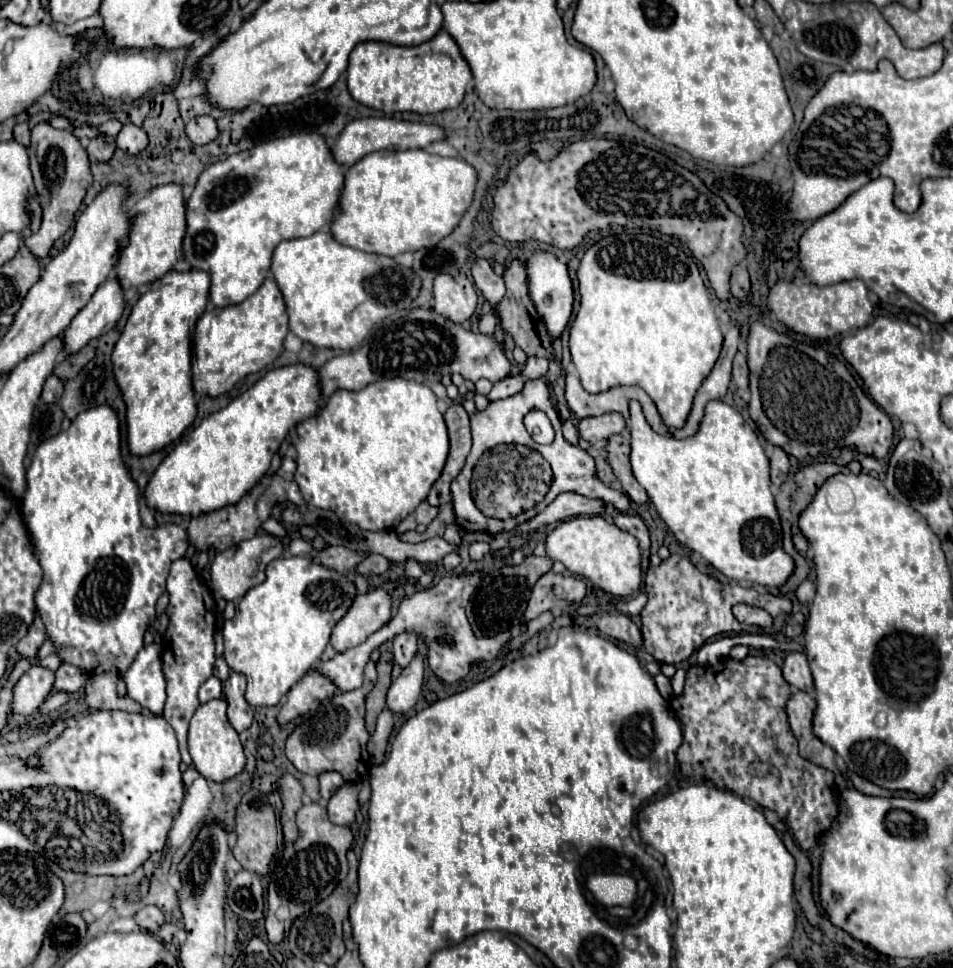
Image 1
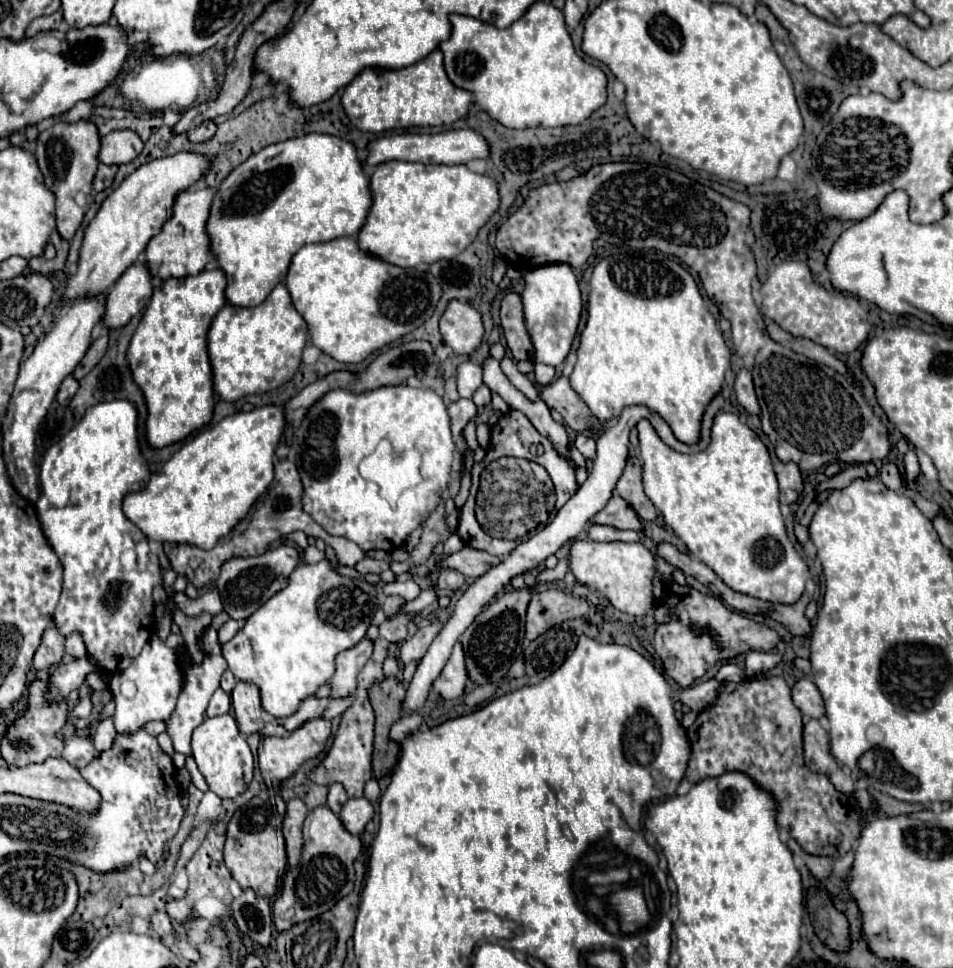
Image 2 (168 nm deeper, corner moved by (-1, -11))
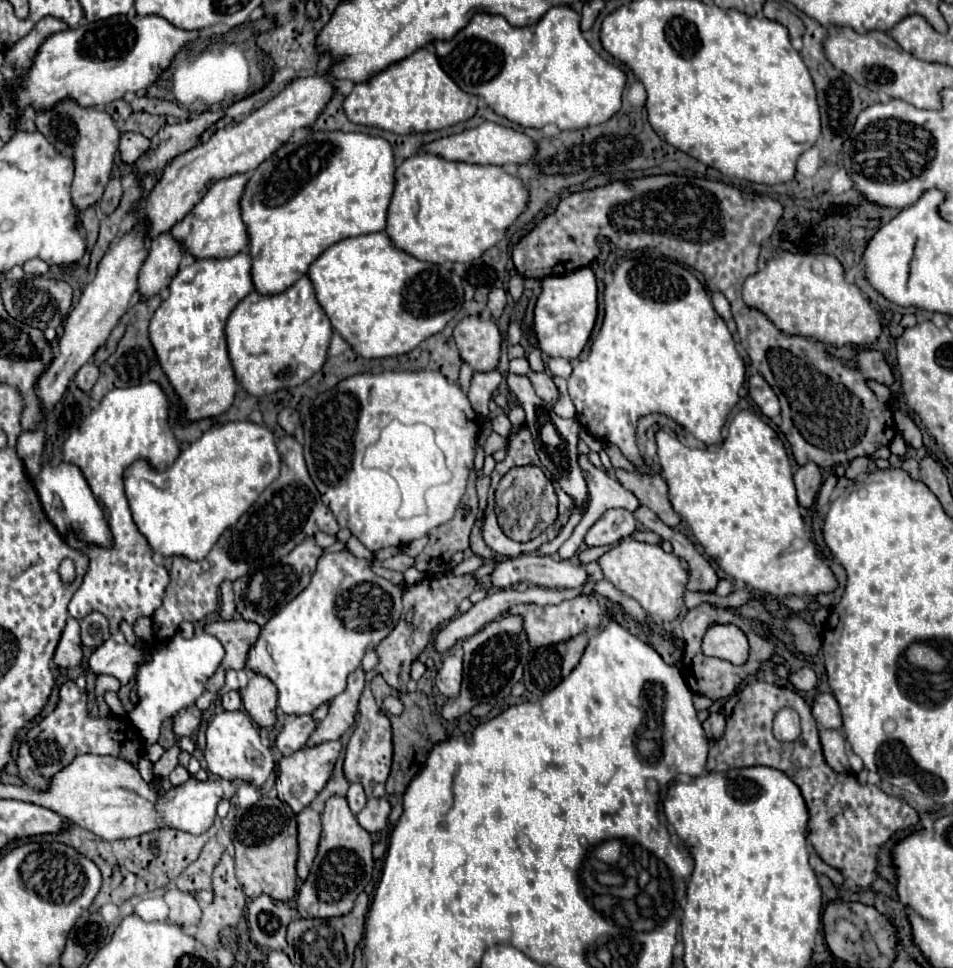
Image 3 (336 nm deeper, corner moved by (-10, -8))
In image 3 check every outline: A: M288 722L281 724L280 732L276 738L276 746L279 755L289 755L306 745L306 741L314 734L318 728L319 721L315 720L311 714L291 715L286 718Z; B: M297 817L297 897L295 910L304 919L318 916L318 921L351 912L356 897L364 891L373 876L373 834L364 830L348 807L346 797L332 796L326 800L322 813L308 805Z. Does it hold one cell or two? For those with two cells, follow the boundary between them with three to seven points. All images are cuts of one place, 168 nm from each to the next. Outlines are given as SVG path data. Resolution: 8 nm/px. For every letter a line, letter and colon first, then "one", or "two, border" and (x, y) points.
A: one
B: two, border (321, 813), (320, 835), (316, 855), (313, 858), (307, 875), (299, 882)

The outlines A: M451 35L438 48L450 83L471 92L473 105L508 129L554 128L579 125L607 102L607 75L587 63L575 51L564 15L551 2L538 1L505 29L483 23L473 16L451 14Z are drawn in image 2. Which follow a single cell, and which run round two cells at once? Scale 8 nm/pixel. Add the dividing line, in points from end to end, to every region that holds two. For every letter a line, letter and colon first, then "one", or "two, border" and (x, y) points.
A: one

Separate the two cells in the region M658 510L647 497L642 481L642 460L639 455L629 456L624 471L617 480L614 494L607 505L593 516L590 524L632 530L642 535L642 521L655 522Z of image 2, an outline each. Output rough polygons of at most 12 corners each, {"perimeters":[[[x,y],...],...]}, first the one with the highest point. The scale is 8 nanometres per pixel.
{"perimeters":[[[628,457],[617,492],[642,521],[655,522],[659,512],[645,494],[642,460]],[[614,492],[590,524],[642,535],[639,514]]]}

